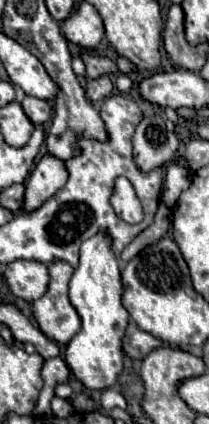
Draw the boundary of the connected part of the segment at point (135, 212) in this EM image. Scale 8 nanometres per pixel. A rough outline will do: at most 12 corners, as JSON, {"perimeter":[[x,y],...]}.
{"perimeter":[[115,180],[112,207],[120,219],[136,224],[144,217],[130,180]]}

